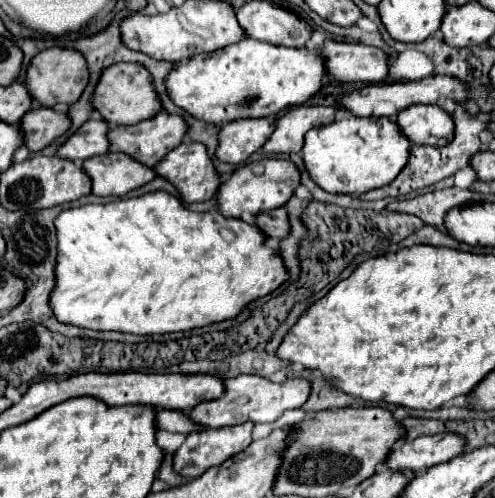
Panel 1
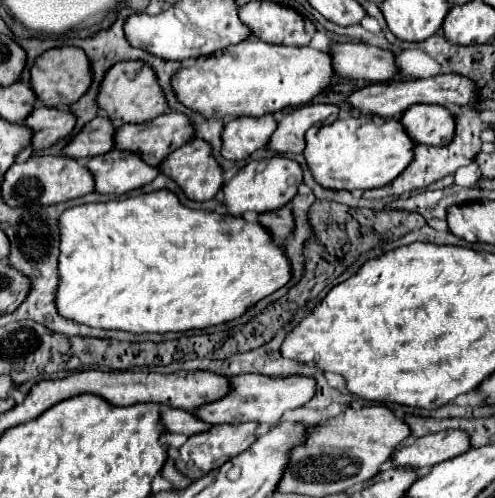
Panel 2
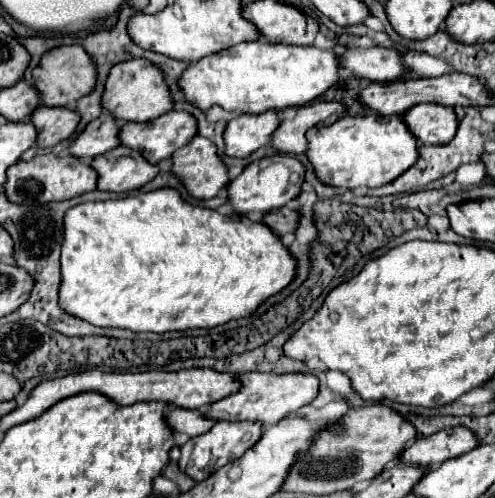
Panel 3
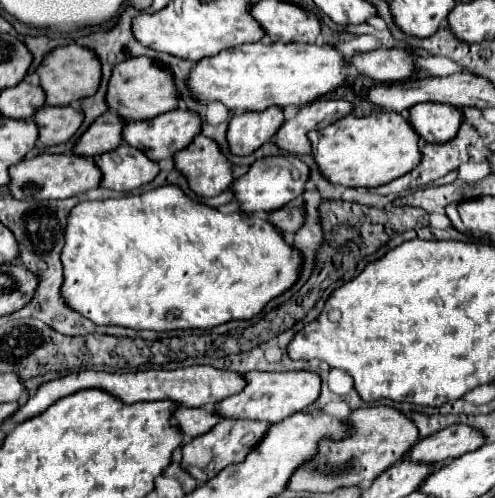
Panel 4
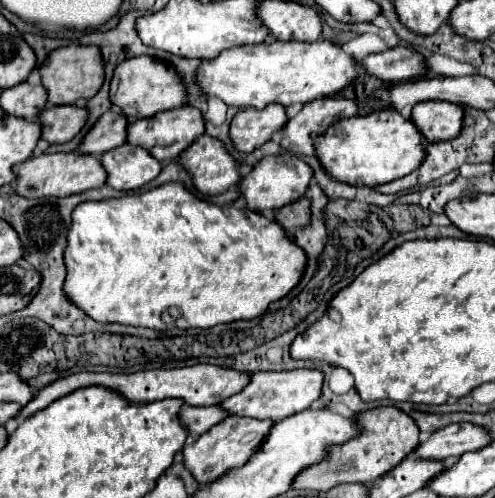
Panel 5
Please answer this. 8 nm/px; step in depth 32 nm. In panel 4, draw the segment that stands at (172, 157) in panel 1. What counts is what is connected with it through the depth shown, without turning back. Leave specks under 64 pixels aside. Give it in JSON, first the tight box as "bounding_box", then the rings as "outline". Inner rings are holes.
{"bounding_box":[174,134,234,198],"outline":[[[202,134],[176,152],[174,168],[188,180],[188,188],[202,198],[218,196],[234,182],[230,162],[226,162],[218,144]]]}

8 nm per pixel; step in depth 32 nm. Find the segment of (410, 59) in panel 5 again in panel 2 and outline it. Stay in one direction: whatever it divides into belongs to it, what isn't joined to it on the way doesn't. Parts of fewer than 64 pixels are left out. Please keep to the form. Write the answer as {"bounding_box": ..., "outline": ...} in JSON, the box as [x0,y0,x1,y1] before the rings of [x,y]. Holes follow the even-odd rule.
{"bounding_box":[330,44,396,82],"outline":[[[330,44],[332,70],[346,80],[388,82],[396,74],[396,58],[392,52],[368,44]]]}

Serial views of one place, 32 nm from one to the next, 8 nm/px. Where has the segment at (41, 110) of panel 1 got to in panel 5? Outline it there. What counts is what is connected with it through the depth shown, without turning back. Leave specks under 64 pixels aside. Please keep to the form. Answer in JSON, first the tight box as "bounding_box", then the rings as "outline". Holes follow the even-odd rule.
{"bounding_box":[40,106,86,144],"outline":[[[48,106],[40,112],[42,140],[48,144],[62,144],[72,140],[86,124],[86,108],[80,106]]]}

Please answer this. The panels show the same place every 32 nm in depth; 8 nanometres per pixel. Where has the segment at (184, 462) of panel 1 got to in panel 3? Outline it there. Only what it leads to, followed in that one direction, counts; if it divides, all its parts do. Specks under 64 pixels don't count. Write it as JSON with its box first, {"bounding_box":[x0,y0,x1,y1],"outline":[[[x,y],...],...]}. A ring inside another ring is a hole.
{"bounding_box":[178,422,262,482],"outline":[[[216,422],[206,434],[200,434],[196,438],[190,438],[182,448],[182,456],[178,460],[178,466],[184,474],[188,474],[192,480],[200,482],[208,478],[212,472],[222,468],[224,464],[232,462],[234,458],[240,458],[256,440],[260,440],[262,424],[260,422]]]}

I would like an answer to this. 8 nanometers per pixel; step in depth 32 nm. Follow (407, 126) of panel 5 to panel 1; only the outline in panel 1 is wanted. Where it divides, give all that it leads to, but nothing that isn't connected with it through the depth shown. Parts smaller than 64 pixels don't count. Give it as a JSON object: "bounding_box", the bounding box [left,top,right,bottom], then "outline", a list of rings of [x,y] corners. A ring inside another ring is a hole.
{"bounding_box":[302,118,410,194],"outline":[[[344,118],[304,136],[302,160],[310,178],[330,194],[364,194],[388,184],[406,166],[410,142],[390,118]]]}

